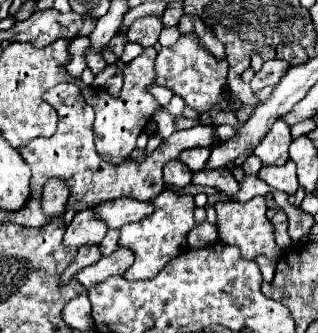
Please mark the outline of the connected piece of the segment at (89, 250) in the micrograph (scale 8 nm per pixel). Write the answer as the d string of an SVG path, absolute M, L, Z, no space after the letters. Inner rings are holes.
M84 246L84 248L80 248L78 254L76 254L76 258L74 258L74 262L64 270L64 274L62 274L62 282L70 280L76 272L80 272L82 268L86 268L86 266L98 262L100 258L102 258L100 246Z

